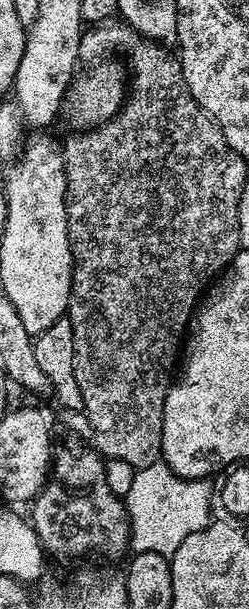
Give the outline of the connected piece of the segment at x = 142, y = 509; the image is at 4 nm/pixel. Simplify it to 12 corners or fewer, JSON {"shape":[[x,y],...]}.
{"shape":[[151,464],[124,493],[129,549],[167,556],[212,521],[211,483]]}

